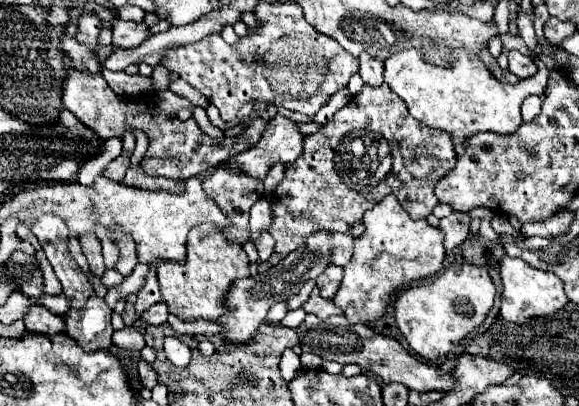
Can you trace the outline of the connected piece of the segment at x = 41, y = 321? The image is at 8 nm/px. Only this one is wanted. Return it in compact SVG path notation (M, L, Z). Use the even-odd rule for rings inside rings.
M43 305L29 307L23 321L25 321L25 327L27 327L29 333L39 333L39 335L63 333L63 317L51 313Z

